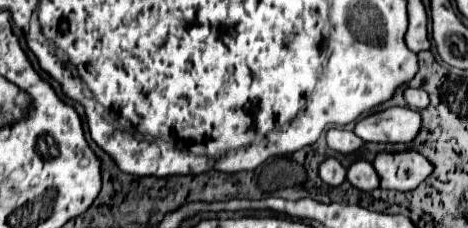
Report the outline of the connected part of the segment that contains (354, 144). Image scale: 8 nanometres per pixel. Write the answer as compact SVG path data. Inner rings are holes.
M329 129L329 131L327 131L327 145L329 145L333 151L337 151L337 153L347 155L347 153L357 151L357 149L363 145L363 141L361 141L353 131Z

